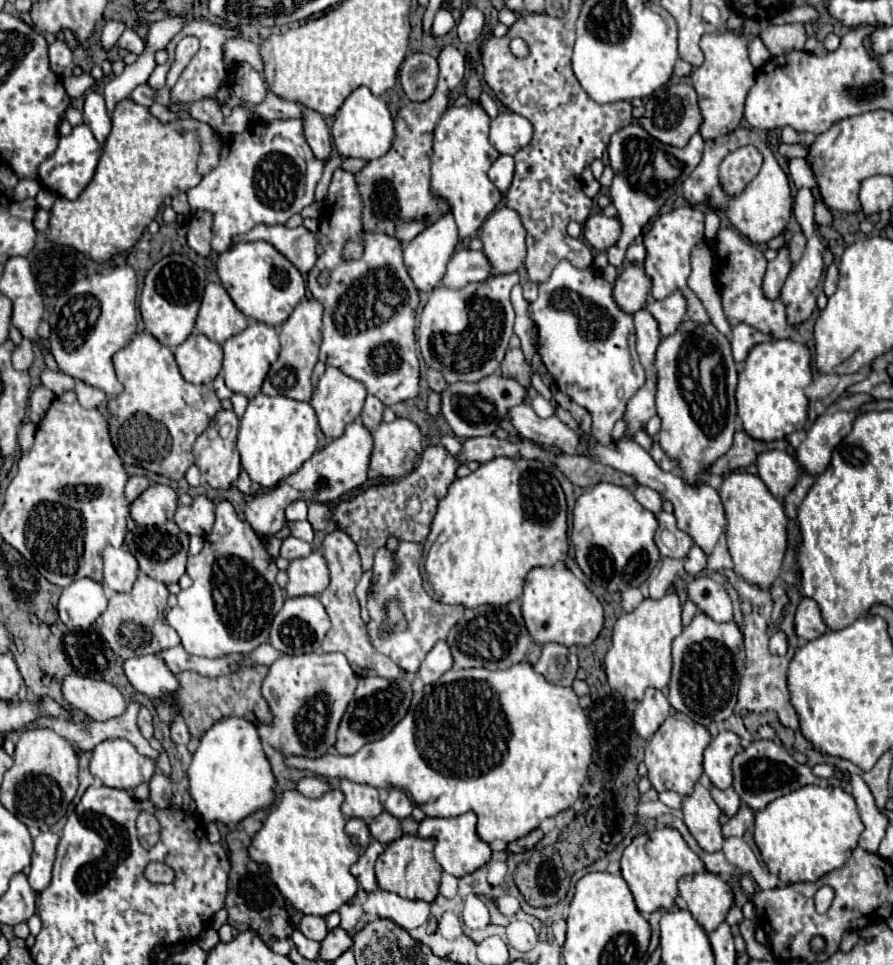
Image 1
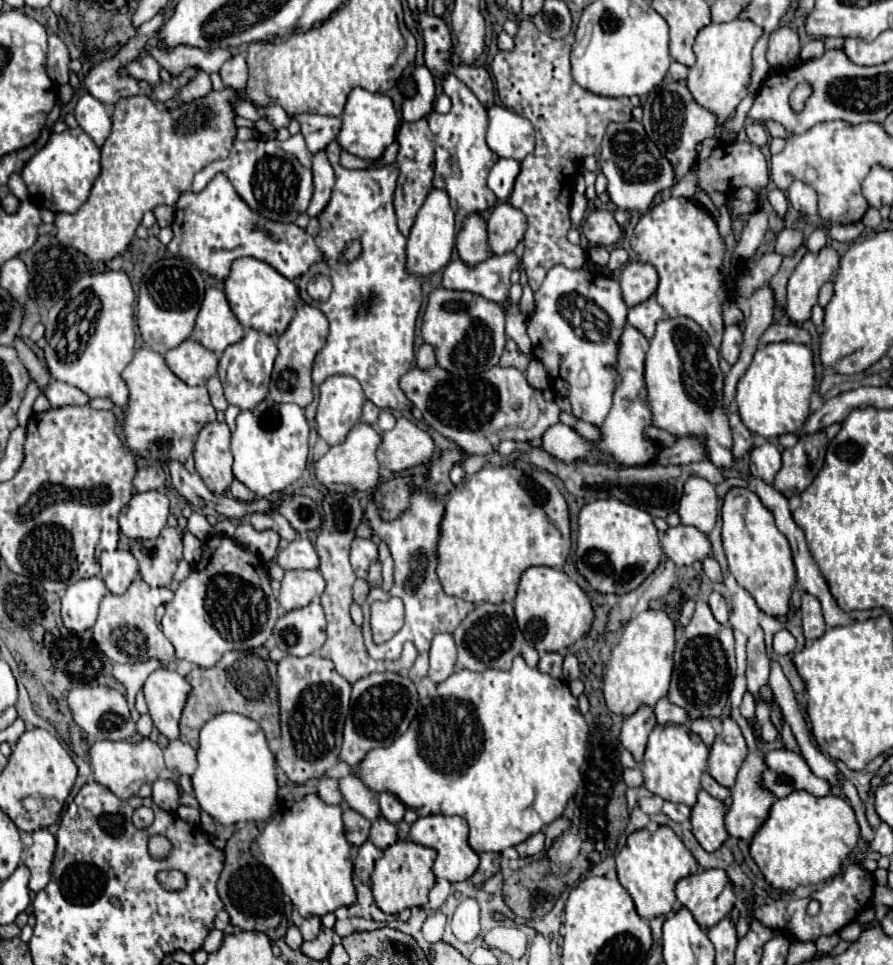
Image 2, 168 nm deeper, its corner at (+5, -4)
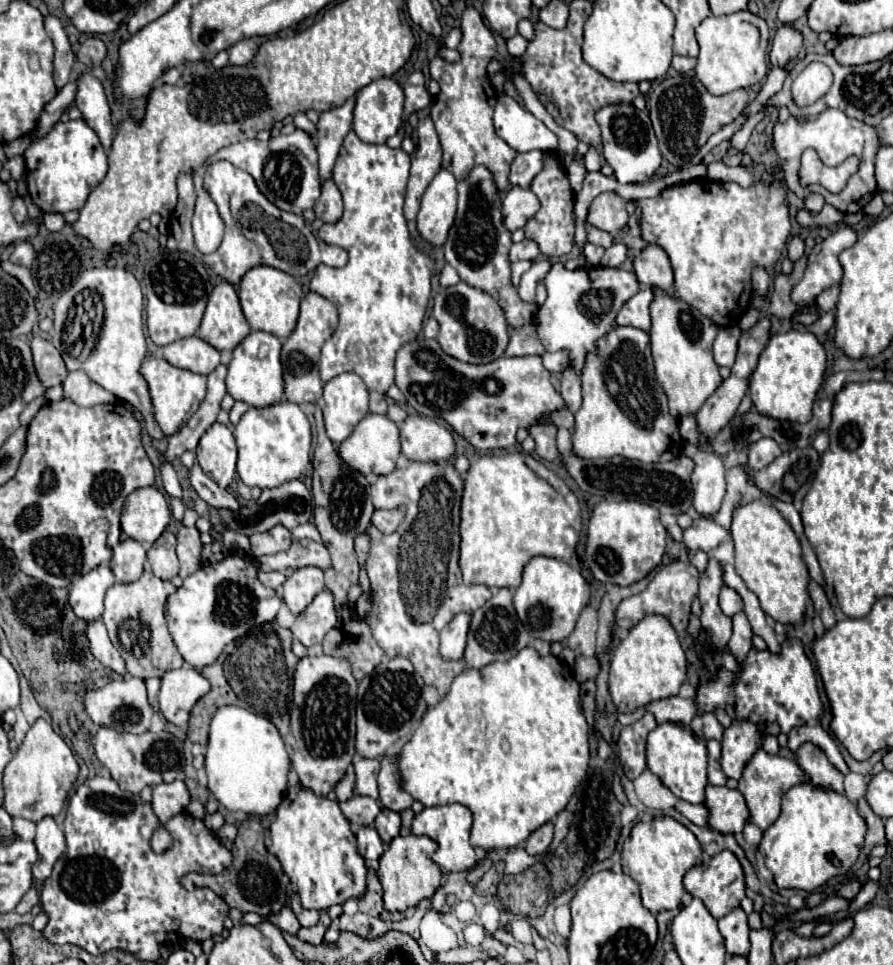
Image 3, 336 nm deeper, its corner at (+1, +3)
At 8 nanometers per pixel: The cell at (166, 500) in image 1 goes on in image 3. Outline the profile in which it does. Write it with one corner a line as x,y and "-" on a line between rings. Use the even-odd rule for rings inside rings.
155,486
139,488
125,500
121,514
121,530
139,542
153,544
171,520
171,510
165,494

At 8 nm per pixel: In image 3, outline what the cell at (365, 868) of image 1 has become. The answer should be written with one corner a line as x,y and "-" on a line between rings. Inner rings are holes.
373,826
361,828
357,832
357,850
367,862
373,862
373,860
381,858
381,854
385,852
385,846
383,846
383,840
379,838
379,834

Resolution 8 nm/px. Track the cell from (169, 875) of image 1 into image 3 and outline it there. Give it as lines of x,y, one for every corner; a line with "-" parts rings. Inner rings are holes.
249,818
249,820
239,824
239,832
237,832
237,838
235,838
235,844
233,844
231,852
233,852
233,862
225,872
221,872
217,876
203,876
203,874
189,872
189,874
181,876
181,886
187,888
187,890
207,886
217,896
221,896
231,908
237,908
241,912
255,912
263,920
267,920
271,914
281,912
281,908
287,902
285,892
287,892
289,878
283,872
279,860
273,854
267,852
265,830
257,820

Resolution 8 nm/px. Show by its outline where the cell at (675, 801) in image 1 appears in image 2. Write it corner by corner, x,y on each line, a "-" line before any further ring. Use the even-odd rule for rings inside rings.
667,801
667,803
663,805
663,813
665,813
669,819
673,819
675,823
685,823
685,821
689,821
691,809
689,809
687,805
681,805
681,803
671,803
671,801

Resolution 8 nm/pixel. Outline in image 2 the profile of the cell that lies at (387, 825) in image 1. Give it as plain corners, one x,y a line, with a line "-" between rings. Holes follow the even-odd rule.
377,817
373,821
369,841
375,843
379,849
387,849
389,845
393,845
397,841
397,827
391,821
387,821
385,817

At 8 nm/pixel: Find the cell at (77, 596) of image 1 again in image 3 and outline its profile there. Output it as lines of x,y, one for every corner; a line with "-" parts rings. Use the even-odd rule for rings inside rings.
99,564
91,572
83,574
69,590
69,606
81,620
97,620
103,612
103,596
109,586
115,584
115,576
109,564

